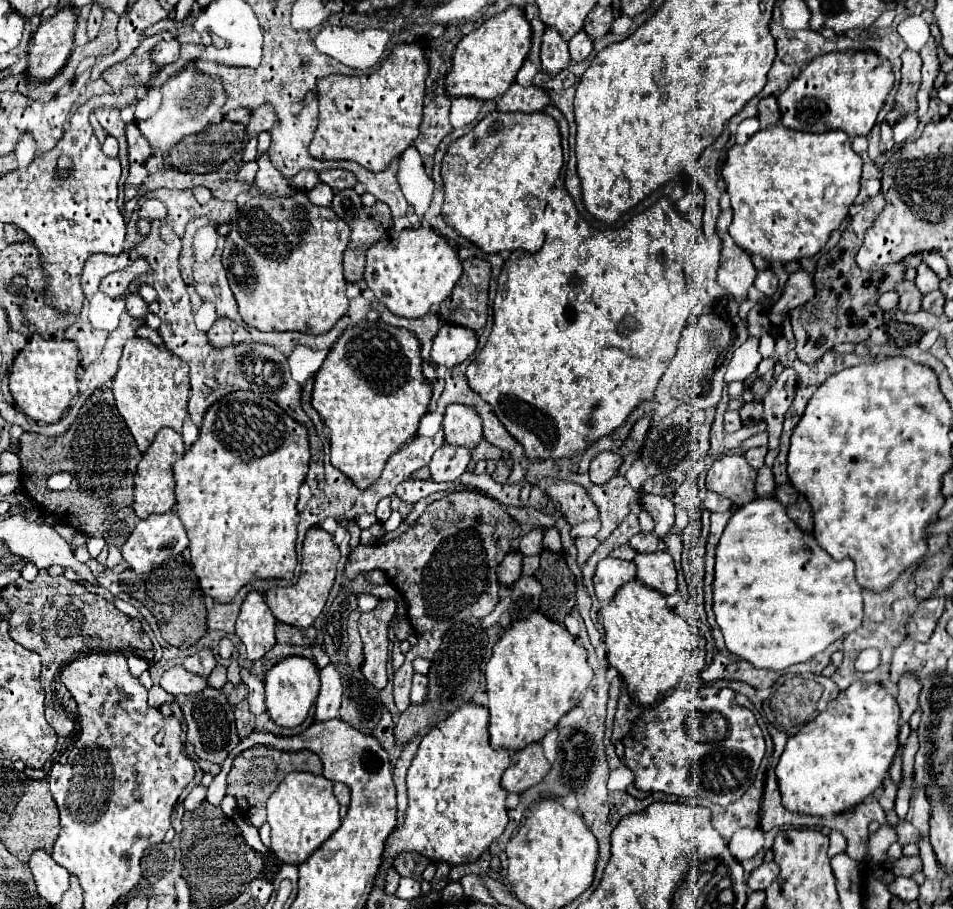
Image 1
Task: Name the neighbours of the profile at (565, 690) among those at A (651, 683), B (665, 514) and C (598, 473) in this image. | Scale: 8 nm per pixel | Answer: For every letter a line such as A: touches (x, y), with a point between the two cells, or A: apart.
A: apart
B: apart
C: apart

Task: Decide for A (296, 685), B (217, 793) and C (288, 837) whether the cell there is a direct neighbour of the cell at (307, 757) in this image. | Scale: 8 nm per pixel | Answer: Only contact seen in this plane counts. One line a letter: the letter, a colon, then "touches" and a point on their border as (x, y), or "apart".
A: apart
B: touches (226, 778)
C: touches (280, 783)

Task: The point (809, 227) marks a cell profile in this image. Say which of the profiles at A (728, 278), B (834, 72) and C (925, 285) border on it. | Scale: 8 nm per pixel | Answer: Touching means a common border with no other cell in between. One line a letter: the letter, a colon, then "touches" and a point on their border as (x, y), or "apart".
A: touches (733, 239)
B: touches (815, 132)
C: apart

